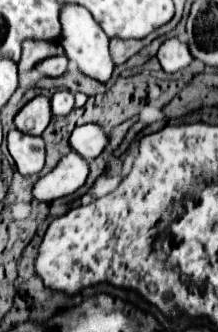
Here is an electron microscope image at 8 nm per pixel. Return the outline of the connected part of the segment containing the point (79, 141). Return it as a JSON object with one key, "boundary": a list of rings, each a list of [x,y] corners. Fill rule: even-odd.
{"boundary":[[[84,124],[78,126],[70,136],[70,146],[78,154],[82,154],[86,160],[92,160],[100,156],[110,142],[110,132],[104,128],[98,128],[98,124]]]}

